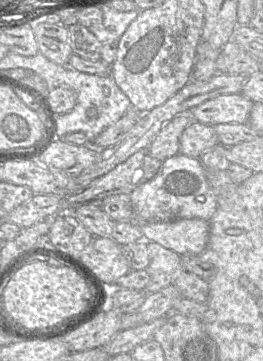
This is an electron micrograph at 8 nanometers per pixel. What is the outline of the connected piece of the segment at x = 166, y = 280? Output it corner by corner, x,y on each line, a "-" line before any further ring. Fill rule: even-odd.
147,242
149,265
145,269
149,275
147,286
141,290
146,295
172,285
183,270
181,256
155,242

